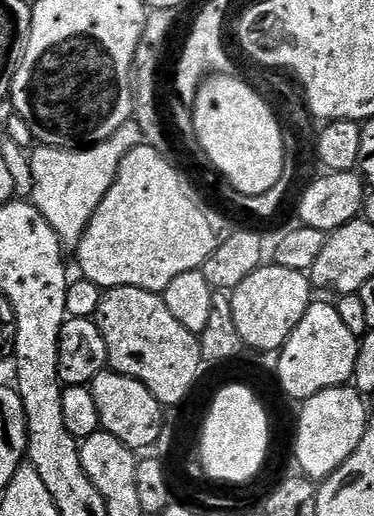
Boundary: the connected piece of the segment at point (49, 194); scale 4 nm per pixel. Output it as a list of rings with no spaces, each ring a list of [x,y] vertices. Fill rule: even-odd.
[[[131,120],[116,128],[112,136],[95,146],[62,150],[58,146],[39,145],[29,155],[34,207],[42,213],[44,220],[48,220],[48,224],[52,224],[52,228],[67,247],[77,247],[96,208],[100,208],[100,200],[104,200],[108,188],[112,188],[124,156],[128,156],[128,152],[132,152],[132,148],[136,148],[141,142],[140,128],[137,122]]]

